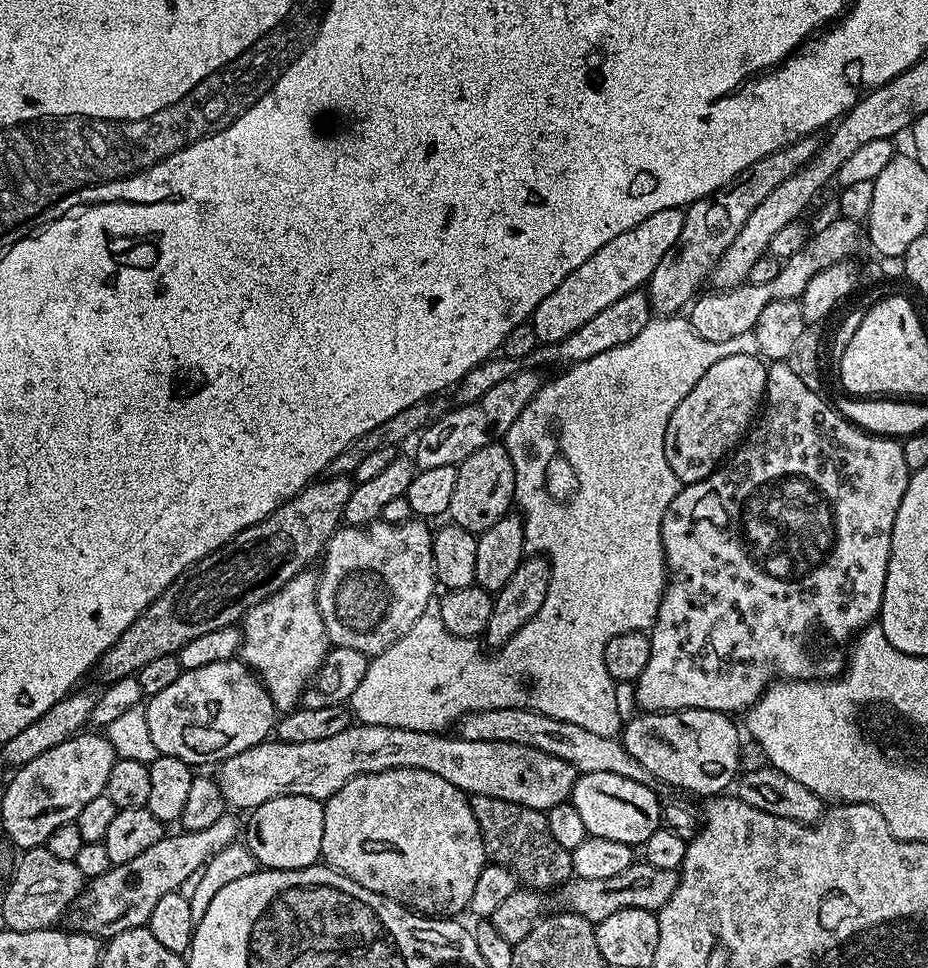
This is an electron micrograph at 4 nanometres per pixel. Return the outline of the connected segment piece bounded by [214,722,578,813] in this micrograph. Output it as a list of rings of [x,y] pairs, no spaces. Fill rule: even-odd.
[[[353,723],[342,734],[333,734],[330,738],[322,738],[318,742],[286,742],[269,738],[265,742],[250,746],[248,750],[234,754],[220,761],[215,769],[214,778],[224,795],[225,805],[251,810],[262,806],[262,802],[270,802],[270,798],[283,796],[309,796],[315,800],[328,800],[350,778],[371,772],[381,772],[391,768],[421,768],[430,770],[430,774],[438,774],[438,778],[446,778],[455,788],[472,796],[490,796],[521,804],[539,812],[547,813],[549,808],[565,803],[574,790],[574,782],[578,775],[576,768],[562,758],[554,758],[554,754],[546,754],[530,746],[518,746],[510,742],[470,742],[463,740],[459,734],[441,734],[438,732],[419,732],[418,730],[402,730],[394,726],[374,726],[373,724]]]

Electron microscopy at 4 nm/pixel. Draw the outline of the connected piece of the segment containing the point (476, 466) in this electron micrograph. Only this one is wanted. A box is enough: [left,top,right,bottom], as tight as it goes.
[447,442,516,534]

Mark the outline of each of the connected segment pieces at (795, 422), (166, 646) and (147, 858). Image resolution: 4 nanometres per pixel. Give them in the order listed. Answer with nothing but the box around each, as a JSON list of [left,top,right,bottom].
[[634,362,910,714],[98,476,353,685],[70,814,242,938]]

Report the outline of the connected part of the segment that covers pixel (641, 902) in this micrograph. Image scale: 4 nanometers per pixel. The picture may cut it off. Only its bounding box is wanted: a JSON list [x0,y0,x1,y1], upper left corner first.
[560,860,679,925]

